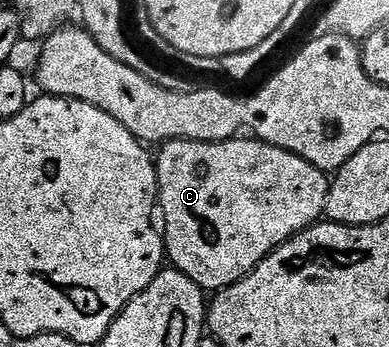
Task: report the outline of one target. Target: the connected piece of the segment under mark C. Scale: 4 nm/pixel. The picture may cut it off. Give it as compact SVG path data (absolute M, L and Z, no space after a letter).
M238 136L229 138L225 142L192 142L184 138L174 142L164 143L161 151L156 151L155 161L157 164L157 193L159 195L159 214L165 217L163 222L163 237L165 239L165 252L172 269L183 272L195 284L199 284L206 292L226 290L231 284L243 280L259 265L272 250L277 250L288 238L294 238L299 232L303 232L308 226L315 226L322 221L327 196L329 195L330 175L326 171L315 168L307 160L287 152L283 148L275 148L266 142L257 141L256 137Z

